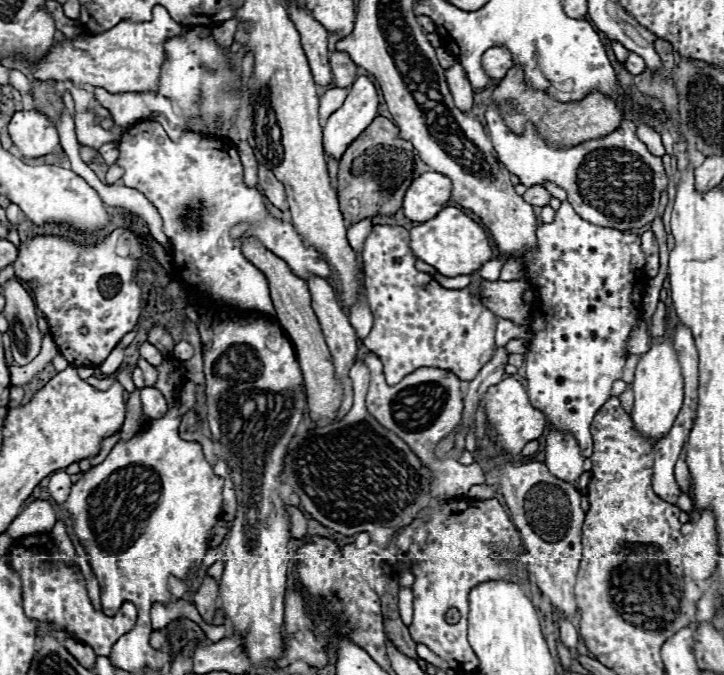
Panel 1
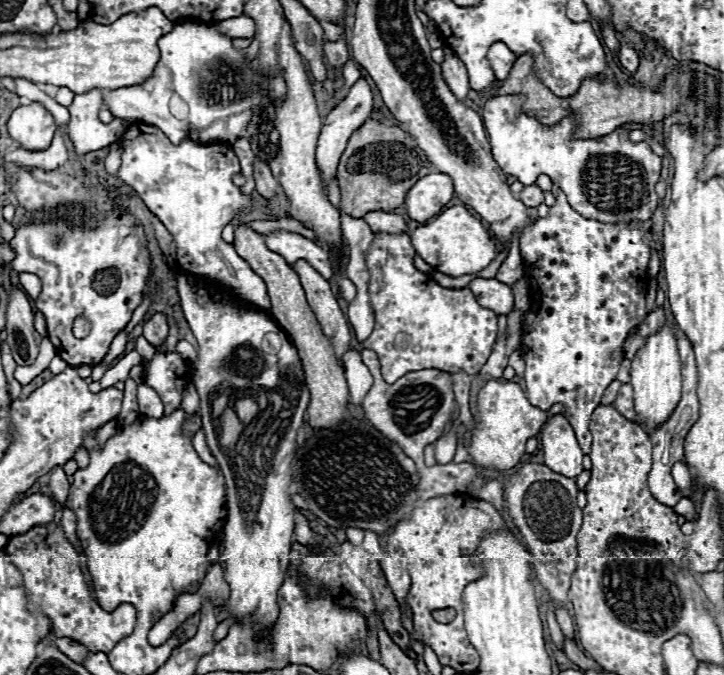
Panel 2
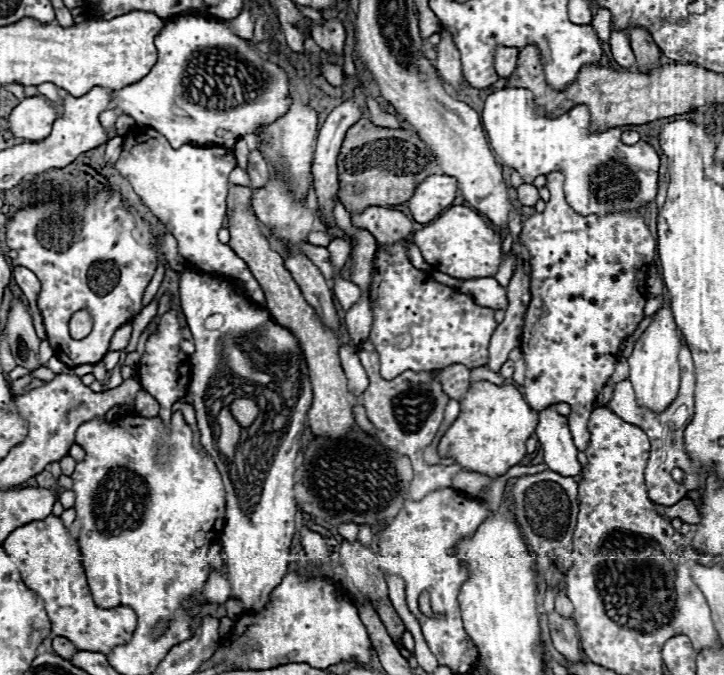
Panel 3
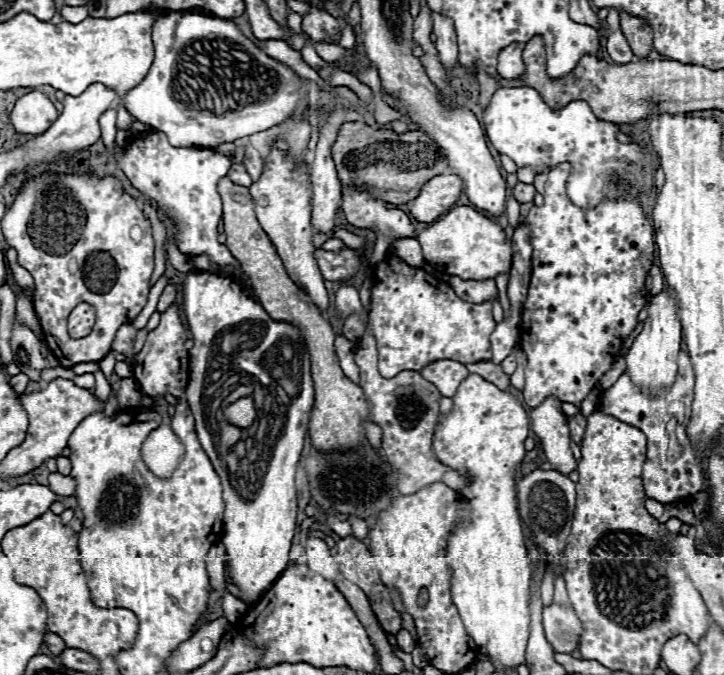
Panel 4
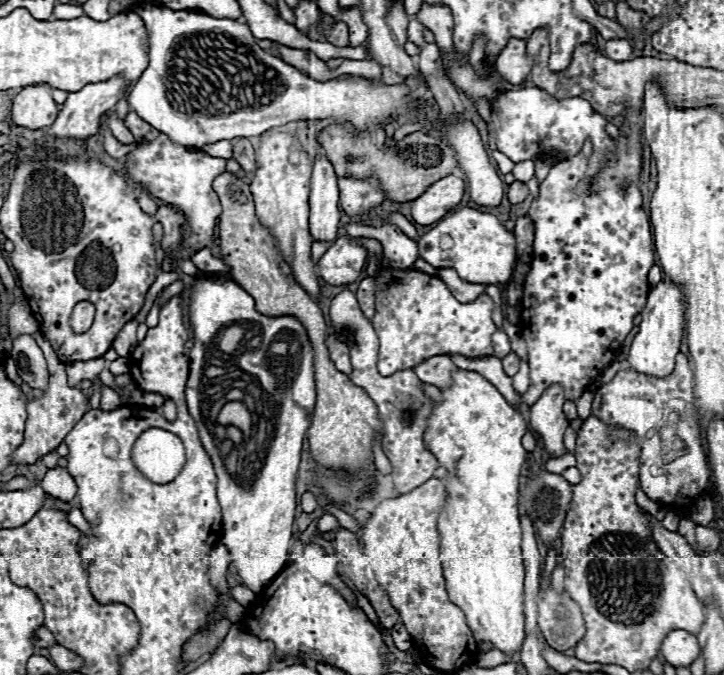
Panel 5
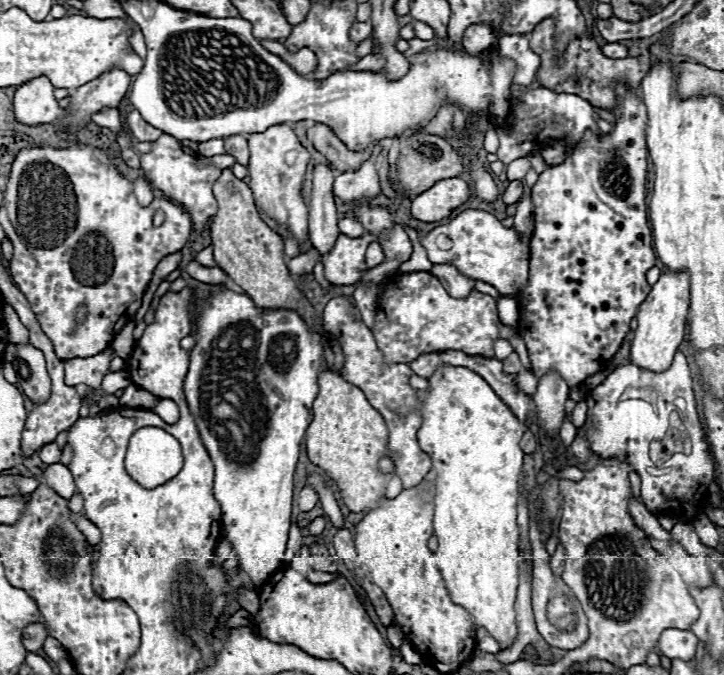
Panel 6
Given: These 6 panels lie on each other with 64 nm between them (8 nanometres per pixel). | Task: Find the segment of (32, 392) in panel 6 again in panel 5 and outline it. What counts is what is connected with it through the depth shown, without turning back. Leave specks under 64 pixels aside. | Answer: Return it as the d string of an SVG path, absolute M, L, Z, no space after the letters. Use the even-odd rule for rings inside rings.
M18 336L14 340L12 348L12 358L18 366L18 374L24 380L26 386L38 392L46 392L48 386L48 370L46 370L46 360L42 350L38 348L36 340L32 336Z

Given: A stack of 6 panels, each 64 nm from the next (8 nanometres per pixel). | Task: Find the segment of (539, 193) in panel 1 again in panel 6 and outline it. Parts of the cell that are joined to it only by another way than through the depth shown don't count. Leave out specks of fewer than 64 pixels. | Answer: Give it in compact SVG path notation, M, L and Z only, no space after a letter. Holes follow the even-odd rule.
M514 180L514 182L510 182L510 186L504 190L502 200L504 200L506 204L514 204L514 202L518 202L520 198L522 198L522 182L520 182L520 180Z

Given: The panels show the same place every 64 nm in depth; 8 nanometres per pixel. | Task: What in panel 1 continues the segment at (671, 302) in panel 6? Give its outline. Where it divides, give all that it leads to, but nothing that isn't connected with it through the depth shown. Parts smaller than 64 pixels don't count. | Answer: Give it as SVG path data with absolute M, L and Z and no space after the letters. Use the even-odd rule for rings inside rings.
M662 336L658 344L652 344L648 352L640 354L640 362L636 364L636 372L634 372L632 390L634 390L632 422L636 430L652 440L662 438L672 428L672 422L676 420L684 400L682 372L670 336Z

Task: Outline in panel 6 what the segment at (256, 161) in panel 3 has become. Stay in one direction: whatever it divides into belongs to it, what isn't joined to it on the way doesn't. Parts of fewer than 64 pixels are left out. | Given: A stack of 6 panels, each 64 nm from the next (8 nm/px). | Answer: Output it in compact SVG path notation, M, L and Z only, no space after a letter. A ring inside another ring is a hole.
M238 134L238 136L230 136L230 138L224 138L224 148L226 148L226 154L234 156L240 164L248 164L248 158L250 158L250 152L248 152L248 142L246 142L246 136Z

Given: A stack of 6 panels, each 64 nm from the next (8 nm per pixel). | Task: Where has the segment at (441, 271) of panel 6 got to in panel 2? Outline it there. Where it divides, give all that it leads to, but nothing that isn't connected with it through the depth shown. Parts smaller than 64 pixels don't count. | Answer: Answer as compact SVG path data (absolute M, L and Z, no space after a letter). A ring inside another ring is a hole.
M474 278L468 288L478 298L478 304L494 310L496 314L508 314L514 306L512 288L496 278Z

